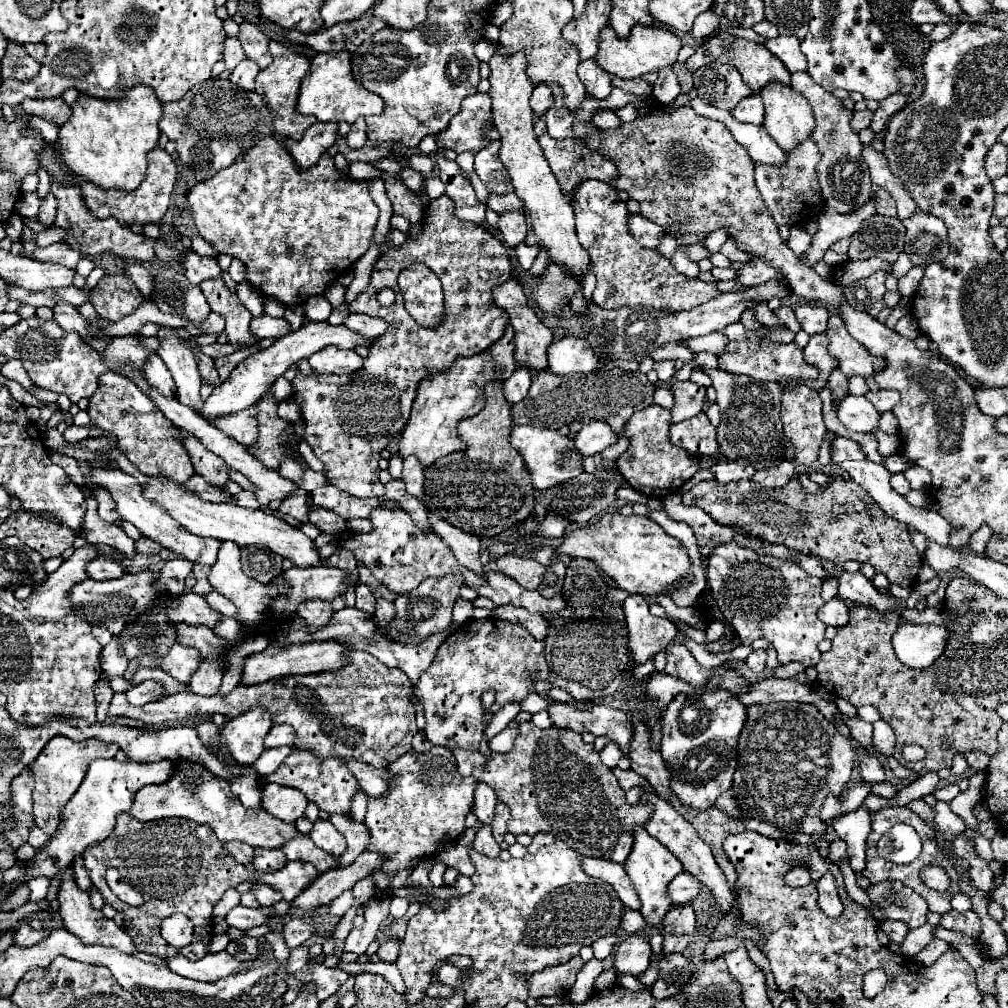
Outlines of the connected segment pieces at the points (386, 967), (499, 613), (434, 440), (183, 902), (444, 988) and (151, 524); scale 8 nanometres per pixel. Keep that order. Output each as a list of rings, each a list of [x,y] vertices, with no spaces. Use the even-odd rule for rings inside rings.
[[[339,958],[339,964],[337,964],[337,966],[351,975],[358,975],[363,972],[380,974],[395,988],[395,991],[399,994],[404,994],[406,991],[403,979],[395,964],[386,961],[378,961],[375,963],[356,962],[356,964],[351,964],[351,966],[349,966],[349,964],[345,964],[345,962]]]
[[[497,606],[497,608],[493,608],[493,616],[525,626],[539,640],[543,640],[547,636],[547,622],[543,620],[541,614],[531,614],[523,608],[515,608],[515,606]]]
[[[507,326],[503,338],[489,346],[485,352],[479,356],[469,356],[469,358],[457,358],[453,366],[445,372],[435,374],[429,380],[421,380],[417,388],[417,396],[413,400],[411,416],[407,426],[401,432],[401,442],[399,442],[399,456],[417,456],[421,466],[431,466],[437,458],[447,456],[457,450],[465,450],[465,442],[457,438],[457,422],[461,418],[477,414],[485,406],[485,394],[483,388],[493,382],[493,380],[505,380],[513,370],[515,370],[515,360],[513,360],[513,330]]]
[[[119,814],[117,824],[103,842],[97,842],[89,846],[83,852],[83,862],[89,872],[89,878],[95,888],[99,888],[99,880],[103,880],[103,872],[107,868],[117,868],[123,880],[133,886],[141,896],[143,904],[139,908],[129,910],[123,920],[123,930],[133,938],[139,952],[153,954],[159,958],[173,958],[173,956],[185,956],[185,958],[203,958],[207,954],[207,944],[211,942],[211,914],[213,906],[221,900],[225,890],[235,888],[241,882],[263,882],[283,894],[283,900],[291,902],[307,882],[317,878],[317,868],[309,862],[287,862],[277,872],[259,872],[259,870],[247,870],[243,864],[238,864],[223,848],[224,843],[217,840],[215,832],[211,832],[207,826],[191,822],[191,820],[179,820],[179,818],[165,818],[155,822],[139,822],[137,818],[129,814]],[[171,914],[185,914],[193,924],[193,942],[183,948],[169,946],[159,932],[161,922]]]
[[[431,983],[426,990],[426,994],[429,997],[451,997],[455,993],[455,988],[442,984],[442,983]]]
[[[89,466],[89,480],[101,488],[105,488],[113,502],[117,504],[117,514],[121,520],[127,520],[131,524],[135,524],[135,528],[149,538],[155,538],[161,546],[173,550],[175,554],[191,560],[191,562],[199,562],[199,564],[207,564],[211,566],[217,558],[217,550],[221,546],[219,540],[215,538],[203,538],[203,536],[195,536],[187,530],[183,530],[183,526],[179,526],[179,522],[175,522],[169,514],[163,514],[163,510],[159,510],[159,506],[151,506],[151,502],[147,502],[147,498],[143,498],[141,494],[141,486],[135,480],[135,476],[125,474],[121,468],[107,468],[107,466]]]

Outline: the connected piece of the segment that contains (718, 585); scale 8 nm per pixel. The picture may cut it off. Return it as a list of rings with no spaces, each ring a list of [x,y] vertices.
[[[727,542],[711,552],[707,580],[713,600],[743,646],[765,638],[775,646],[779,664],[799,662],[803,666],[815,666],[819,662],[821,652],[817,644],[825,638],[827,628],[817,618],[817,610],[823,606],[821,578],[809,576],[791,560],[759,556],[749,548],[741,548],[737,542]]]

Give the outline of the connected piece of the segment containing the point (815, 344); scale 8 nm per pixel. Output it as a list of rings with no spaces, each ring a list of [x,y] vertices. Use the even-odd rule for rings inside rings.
[[[817,334],[817,336],[811,336],[809,338],[809,344],[803,348],[803,356],[805,356],[805,362],[819,368],[819,372],[823,374],[823,378],[819,380],[799,380],[795,382],[785,383],[782,385],[784,390],[791,390],[799,385],[809,384],[811,388],[815,390],[821,390],[823,386],[827,386],[827,374],[837,366],[835,358],[829,356],[827,352],[827,334]]]

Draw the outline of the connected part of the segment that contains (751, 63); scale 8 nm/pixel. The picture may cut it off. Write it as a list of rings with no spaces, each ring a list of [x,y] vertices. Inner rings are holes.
[[[719,30],[717,34],[713,34],[711,40],[705,40],[705,44],[701,44],[701,46],[695,50],[695,54],[683,64],[683,68],[693,74],[697,68],[701,68],[701,66],[705,66],[705,64],[711,64],[711,62],[721,62],[721,64],[731,64],[731,66],[735,66],[735,68],[741,72],[743,82],[745,82],[751,90],[755,90],[755,92],[761,92],[767,82],[781,82],[781,84],[785,84],[785,86],[791,86],[791,78],[789,78],[791,74],[787,72],[787,68],[783,66],[783,62],[777,60],[763,44],[729,36],[729,34],[723,32],[723,30]]]

